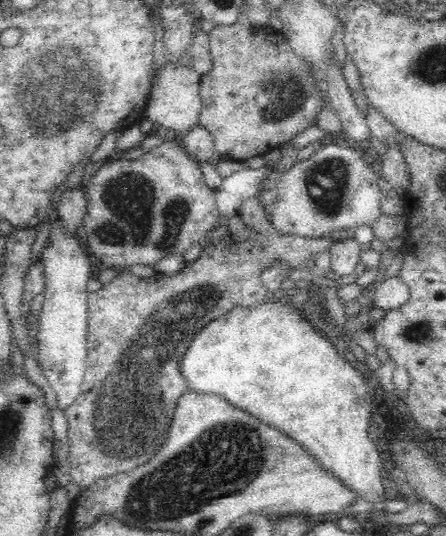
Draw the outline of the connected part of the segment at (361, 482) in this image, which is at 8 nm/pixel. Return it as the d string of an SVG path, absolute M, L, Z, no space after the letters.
M281 298L250 309L237 307L230 310L194 336L188 345L189 352L179 360L181 375L185 376L191 391L219 395L289 436L326 472L357 494L357 498L379 498L384 493L381 458L368 434L373 411L378 412L373 390L367 386L365 375L353 368L347 358L341 358L329 340L313 328L302 309L287 306Z

